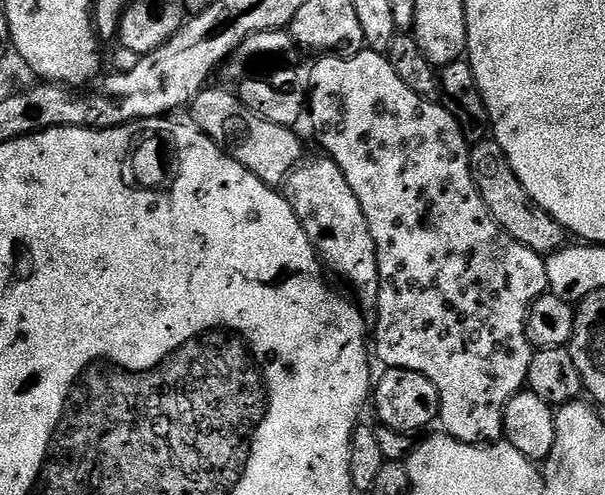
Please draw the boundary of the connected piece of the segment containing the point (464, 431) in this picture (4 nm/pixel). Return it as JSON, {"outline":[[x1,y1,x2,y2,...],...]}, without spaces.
{"outline":[[364,52,351,58,344,58,338,63,339,70,323,70,316,80,315,86,309,90,309,118,311,126,323,145,322,153,333,159,345,172,345,180,349,180,349,188,353,188,353,196,361,204,361,212,365,212,365,220,369,224,369,232,375,241,377,264,379,265,379,323,373,326,373,354,384,363,384,367,405,368,413,372,421,372,429,380,433,380,433,388,439,393,439,417,443,422,446,437,455,438,458,442,467,442,471,446,494,444,503,438,503,413,507,401,519,393,527,384,529,364,533,347,527,338,527,313,529,308,543,294,548,293,547,263,544,255,525,248,513,236,509,236,499,227,497,220,485,208,485,200,481,200,481,192,477,192,477,184,471,175,471,152,463,130,449,116,449,112,435,100,425,100,413,88,409,88,393,72,391,62,384,55]]}

